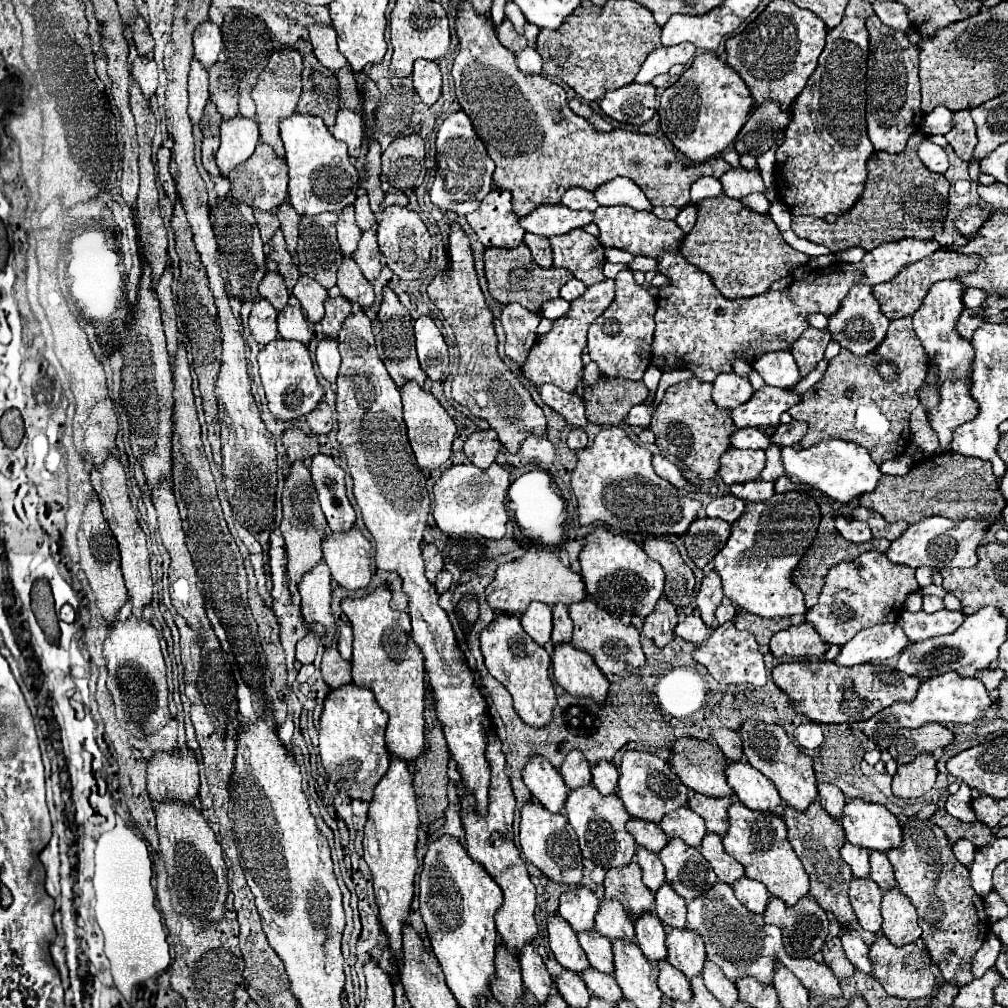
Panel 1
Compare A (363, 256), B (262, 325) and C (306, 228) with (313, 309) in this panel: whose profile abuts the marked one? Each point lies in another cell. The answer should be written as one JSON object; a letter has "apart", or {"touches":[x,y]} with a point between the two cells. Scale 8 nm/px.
{"A":"apart","B":"apart","C":{"touches":[315,280]}}

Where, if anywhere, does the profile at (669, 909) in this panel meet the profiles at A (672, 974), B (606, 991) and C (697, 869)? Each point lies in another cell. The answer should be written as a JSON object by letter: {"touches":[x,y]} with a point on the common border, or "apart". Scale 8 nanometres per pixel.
{"A":"apart","B":"apart","C":{"touches":[675,891]}}

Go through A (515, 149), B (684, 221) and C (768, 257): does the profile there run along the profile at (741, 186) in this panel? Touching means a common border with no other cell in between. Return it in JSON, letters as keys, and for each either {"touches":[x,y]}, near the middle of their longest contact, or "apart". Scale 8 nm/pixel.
{"A":{"touches":[724,172]},"B":"apart","C":{"touches":[731,198]}}

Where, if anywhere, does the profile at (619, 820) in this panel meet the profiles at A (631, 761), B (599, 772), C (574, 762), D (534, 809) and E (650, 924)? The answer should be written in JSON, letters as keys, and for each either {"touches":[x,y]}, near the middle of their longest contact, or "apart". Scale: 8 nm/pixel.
{"A":{"touches":[623,803]},"B":{"touches":[599,791]},"C":{"touches":[580,786]},"D":{"touches":[575,833]},"E":"apart"}

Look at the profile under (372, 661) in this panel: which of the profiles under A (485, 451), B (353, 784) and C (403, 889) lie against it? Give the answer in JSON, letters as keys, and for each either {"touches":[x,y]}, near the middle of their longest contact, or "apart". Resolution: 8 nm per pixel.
{"A":"apart","B":{"touches":[382,709]},"C":{"touches":[402,759]}}

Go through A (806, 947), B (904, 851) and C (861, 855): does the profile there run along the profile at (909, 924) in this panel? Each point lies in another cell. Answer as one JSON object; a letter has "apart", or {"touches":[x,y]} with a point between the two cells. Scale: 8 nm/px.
{"A":"apart","B":{"touches":[913,906]},"C":"apart"}

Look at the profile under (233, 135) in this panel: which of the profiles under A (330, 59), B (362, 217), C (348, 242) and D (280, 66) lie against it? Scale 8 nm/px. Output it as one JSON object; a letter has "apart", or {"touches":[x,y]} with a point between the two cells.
{"A":"apart","B":"apart","C":"apart","D":{"touches":[258,129]}}

